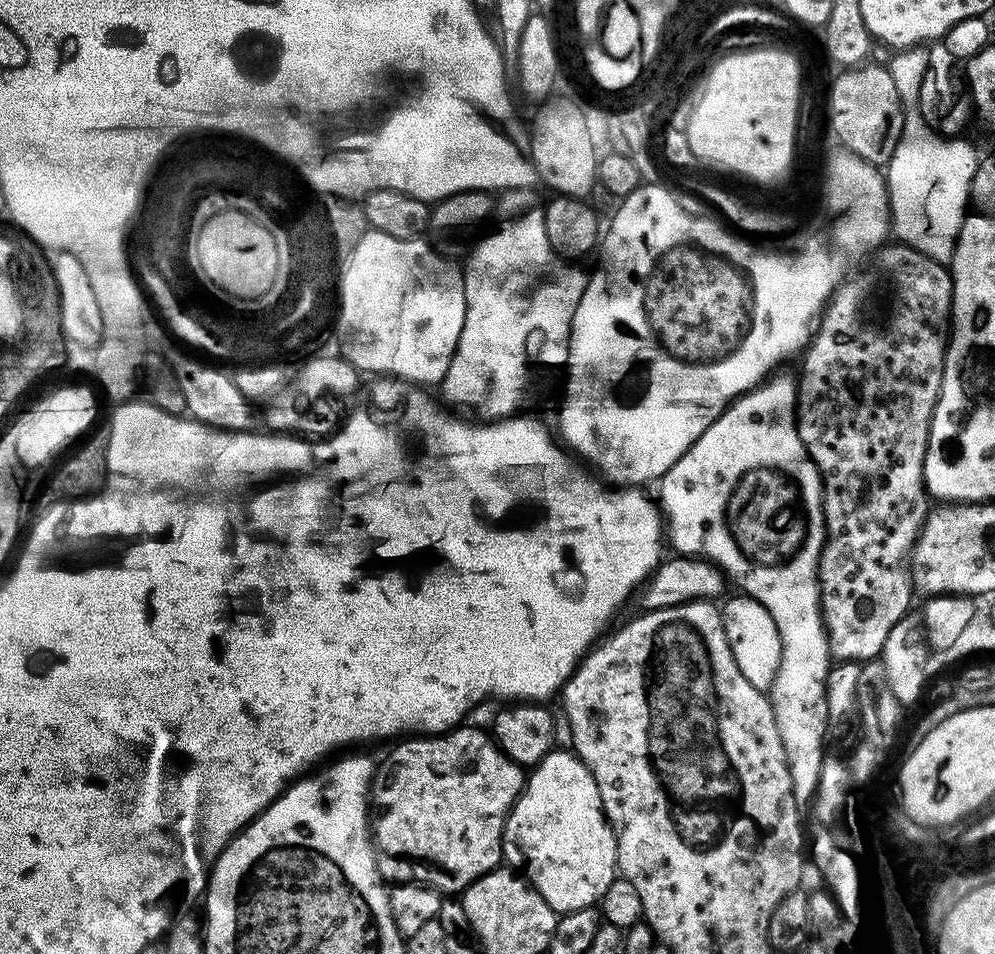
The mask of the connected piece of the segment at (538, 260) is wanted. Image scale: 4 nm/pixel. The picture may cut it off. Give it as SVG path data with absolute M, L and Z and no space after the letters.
M514 188L503 193L504 196L498 200L498 216L500 212L501 220L497 222L496 229L488 232L472 248L472 253L468 256L468 265L463 265L464 293L466 294L466 322L462 326L462 334L458 338L458 346L454 350L454 358L450 362L450 370L446 370L444 379L440 381L439 391L444 391L443 399L449 405L457 409L469 408L472 412L477 412L479 419L486 422L501 420L508 416L517 415L525 408L530 399L536 400L540 396L540 386L558 369L560 371L567 365L568 348L570 334L572 333L572 322L574 312L578 310L578 302L581 301L582 294L588 284L588 276L580 268L575 268L575 263L565 262L550 246L546 238L546 222L544 221L544 204L536 197L535 191L527 188Z

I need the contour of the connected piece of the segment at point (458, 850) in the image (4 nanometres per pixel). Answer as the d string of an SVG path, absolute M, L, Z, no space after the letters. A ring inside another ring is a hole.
M457 726L451 732L426 736L423 734L413 735L411 738L401 739L393 743L392 749L388 752L388 757L384 761L379 761L372 777L372 790L370 793L370 827L372 838L376 849L376 865L380 868L381 877L385 881L392 880L393 885L427 884L430 888L435 888L441 894L462 894L478 878L482 878L488 872L501 867L504 855L504 824L508 821L508 816L512 812L516 799L524 793L526 783L526 772L521 765L515 764L510 757L501 750L499 744L491 735L488 736L480 728L468 728L469 726Z

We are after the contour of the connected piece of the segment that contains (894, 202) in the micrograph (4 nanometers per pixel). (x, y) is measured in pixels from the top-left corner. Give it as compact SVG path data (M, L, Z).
M931 131L928 136L924 136L924 132L912 132L912 136L907 139L901 137L886 165L890 224L894 229L894 236L896 232L895 239L932 260L951 261L952 251L956 249L956 239L970 208L972 179L976 177L977 167L978 155L964 138L945 138L935 131Z

